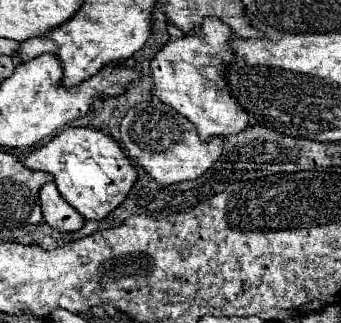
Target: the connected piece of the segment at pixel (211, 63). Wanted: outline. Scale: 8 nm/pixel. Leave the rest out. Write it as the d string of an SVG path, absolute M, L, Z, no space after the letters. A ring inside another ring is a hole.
M210 16L204 20L200 34L188 34L164 44L150 62L150 72L154 80L152 94L182 116L186 116L198 128L200 140L208 140L210 136L236 134L238 130L244 130L250 122L250 116L236 106L236 102L230 98L226 82L222 82L222 62L228 62L232 56L232 50L228 46L230 38L230 28L218 18Z

